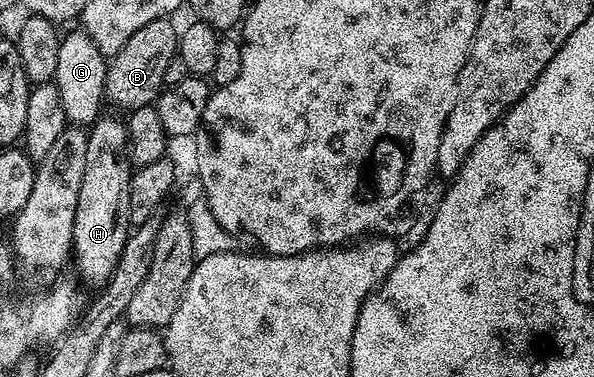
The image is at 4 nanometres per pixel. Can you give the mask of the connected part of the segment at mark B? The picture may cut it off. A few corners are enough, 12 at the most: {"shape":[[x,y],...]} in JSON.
{"shape":[[148,21],[109,60],[106,99],[122,113],[164,90],[179,28]]}

